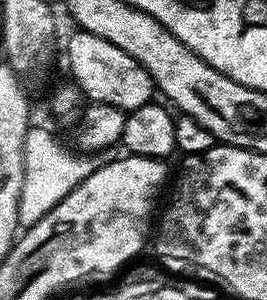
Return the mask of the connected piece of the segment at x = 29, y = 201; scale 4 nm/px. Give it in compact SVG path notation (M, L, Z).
M31 126L26 132L25 147L25 183L21 188L21 201L18 204L18 216L27 222L39 221L56 203L62 201L93 171L106 166L118 156L116 147L102 149L98 153L83 154L68 151L62 147L53 135L42 127Z

